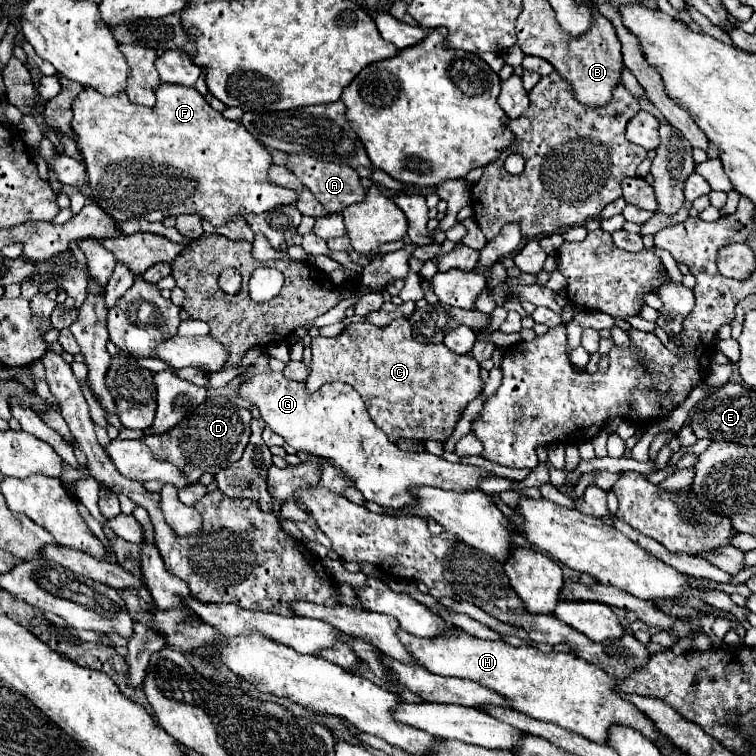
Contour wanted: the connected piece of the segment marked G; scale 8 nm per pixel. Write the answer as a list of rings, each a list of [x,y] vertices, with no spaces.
[[[256,373],[254,377],[246,379],[240,387],[240,397],[246,399],[248,403],[256,405],[260,409],[262,419],[266,425],[284,437],[284,441],[294,447],[296,451],[306,451],[308,455],[328,459],[334,467],[338,467],[348,479],[356,485],[356,489],[364,495],[366,501],[374,501],[382,505],[384,509],[402,509],[402,505],[410,505],[410,489],[420,487],[420,485],[430,485],[430,487],[440,487],[440,489],[452,489],[452,491],[466,491],[466,489],[476,489],[478,481],[486,475],[490,475],[484,469],[472,467],[472,465],[462,465],[462,463],[448,463],[442,457],[430,455],[428,451],[424,453],[408,453],[400,451],[394,443],[388,441],[388,437],[372,423],[370,415],[366,413],[366,407],[358,393],[346,385],[346,383],[326,383],[322,389],[316,393],[310,393],[304,383],[300,381],[290,381],[282,373]]]

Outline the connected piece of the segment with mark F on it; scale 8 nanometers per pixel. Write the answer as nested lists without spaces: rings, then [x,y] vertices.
[[[160,83],[154,93],[156,105],[152,109],[130,103],[126,93],[104,97],[90,87],[84,87],[72,101],[72,131],[76,133],[76,147],[90,173],[88,185],[92,189],[92,199],[96,199],[114,221],[162,221],[168,215],[196,213],[212,225],[226,225],[232,215],[264,213],[296,201],[298,195],[294,191],[266,181],[272,157],[240,121],[224,119],[194,87]]]

